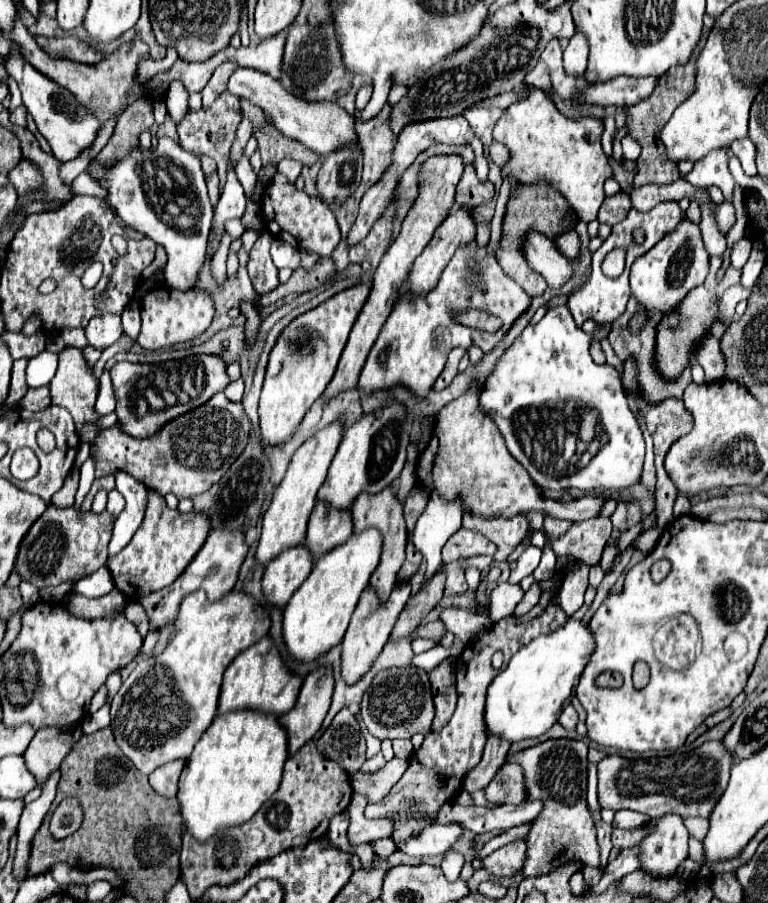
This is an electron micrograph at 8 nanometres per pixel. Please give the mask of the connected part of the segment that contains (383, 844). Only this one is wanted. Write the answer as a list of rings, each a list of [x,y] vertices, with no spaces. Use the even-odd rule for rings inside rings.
[[[391,838],[373,840],[373,842],[369,842],[369,844],[371,844],[371,848],[375,850],[375,854],[377,854],[377,856],[381,856],[381,858],[387,858],[387,856],[395,850],[395,844],[393,844],[393,840],[391,840]]]

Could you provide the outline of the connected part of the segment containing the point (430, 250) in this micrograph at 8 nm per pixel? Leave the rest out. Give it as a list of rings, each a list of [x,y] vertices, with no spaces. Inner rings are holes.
[[[453,210],[453,212],[449,212],[449,216],[443,220],[441,228],[435,230],[435,234],[429,240],[429,244],[425,246],[425,250],[415,258],[413,268],[409,272],[409,278],[407,278],[407,282],[409,282],[409,290],[407,292],[411,296],[425,296],[425,292],[433,290],[437,286],[437,282],[439,282],[445,266],[455,256],[457,248],[471,244],[471,240],[475,240],[475,222],[469,216],[469,212],[467,210]]]

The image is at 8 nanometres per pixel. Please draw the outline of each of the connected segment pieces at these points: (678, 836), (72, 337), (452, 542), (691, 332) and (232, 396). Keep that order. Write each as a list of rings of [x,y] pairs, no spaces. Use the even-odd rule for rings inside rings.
[[[663,814],[637,848],[639,870],[653,880],[669,880],[689,856],[689,832],[683,818],[679,814]]]
[[[65,328],[63,335],[62,330],[60,332],[60,335],[61,337],[63,336],[64,341],[67,344],[66,346],[73,346],[80,350],[83,350],[83,348],[88,345],[84,328]]]
[[[457,530],[443,546],[441,556],[443,562],[453,562],[457,558],[471,558],[471,556],[493,556],[497,550],[497,546],[489,540],[485,540],[485,536],[471,532],[471,530]]]
[[[703,286],[693,288],[689,296],[685,296],[685,302],[681,302],[681,308],[677,308],[677,312],[665,314],[663,322],[657,328],[657,366],[665,378],[679,376],[679,372],[691,358],[693,346],[715,322],[717,322],[717,302],[715,296],[707,292]]]
[[[243,378],[233,380],[233,382],[225,388],[225,396],[227,396],[229,400],[233,400],[233,402],[241,402],[241,398],[243,398]]]

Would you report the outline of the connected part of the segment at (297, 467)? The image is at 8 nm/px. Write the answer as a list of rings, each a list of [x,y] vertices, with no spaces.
[[[333,422],[331,426],[319,430],[313,438],[309,438],[293,456],[285,478],[281,480],[281,484],[277,486],[277,490],[273,492],[271,504],[267,508],[267,512],[263,514],[263,528],[261,528],[261,538],[255,550],[255,562],[265,566],[269,564],[273,558],[277,558],[281,552],[299,546],[305,538],[305,530],[307,530],[307,520],[309,514],[315,506],[315,494],[319,490],[319,486],[325,482],[327,476],[327,468],[337,452],[337,446],[341,442],[343,436],[343,426],[341,422]]]

